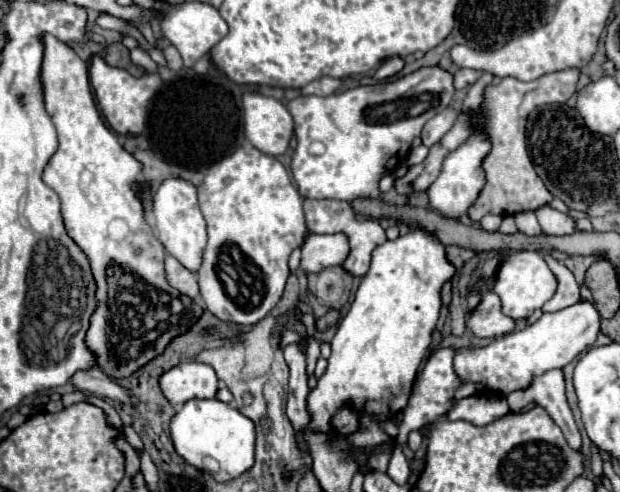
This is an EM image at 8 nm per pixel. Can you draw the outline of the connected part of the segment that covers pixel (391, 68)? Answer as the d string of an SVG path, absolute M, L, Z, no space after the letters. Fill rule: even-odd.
M389 57L389 59L385 59L383 63L381 63L381 67L377 69L377 73L375 73L375 79L385 79L385 77L391 77L391 75L395 75L397 71L401 71L403 69L403 59L401 57Z

